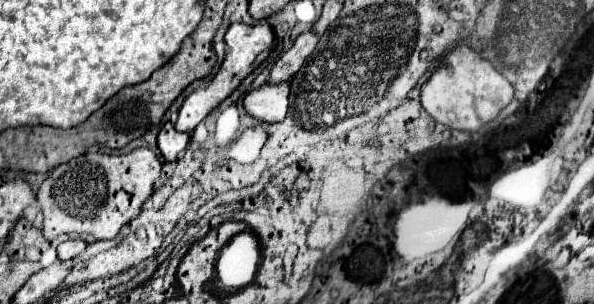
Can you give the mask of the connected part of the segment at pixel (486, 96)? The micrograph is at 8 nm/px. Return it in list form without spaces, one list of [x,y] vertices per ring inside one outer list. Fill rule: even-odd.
[[[467,46],[449,52],[443,64],[421,88],[421,106],[429,112],[429,116],[439,124],[465,132],[477,132],[481,126],[493,122],[511,100],[511,82]]]

